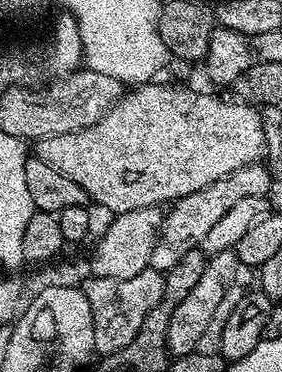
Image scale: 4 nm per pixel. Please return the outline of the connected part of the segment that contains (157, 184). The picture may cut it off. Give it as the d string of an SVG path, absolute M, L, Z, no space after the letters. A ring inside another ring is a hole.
M153 80L143 84L136 84L127 92L121 94L119 100L115 102L92 126L86 126L81 130L74 130L69 134L59 134L58 136L46 136L45 138L35 139L35 157L41 158L45 164L54 167L62 176L70 176L74 184L78 184L88 193L89 199L93 203L97 202L100 206L112 210L113 215L122 212L134 212L134 208L146 208L147 206L160 206L175 203L177 198L190 196L219 178L227 178L230 172L234 172L243 166L250 166L261 161L260 153L264 150L264 122L260 119L261 111L257 107L243 101L231 100L227 102L224 98L215 98L212 94L199 94L196 90L187 90L184 86L163 86L160 80Z

